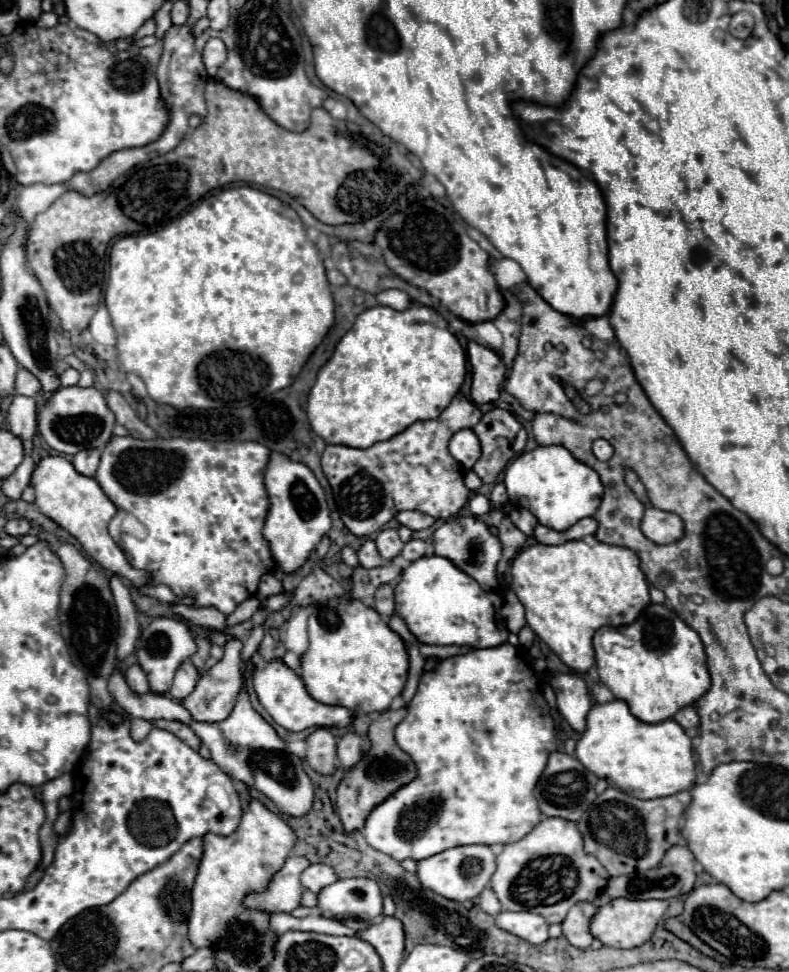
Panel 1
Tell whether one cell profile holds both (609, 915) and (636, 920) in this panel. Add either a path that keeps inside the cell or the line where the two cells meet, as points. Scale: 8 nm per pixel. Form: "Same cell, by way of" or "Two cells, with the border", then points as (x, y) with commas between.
Same cell, by way of (621, 922)

